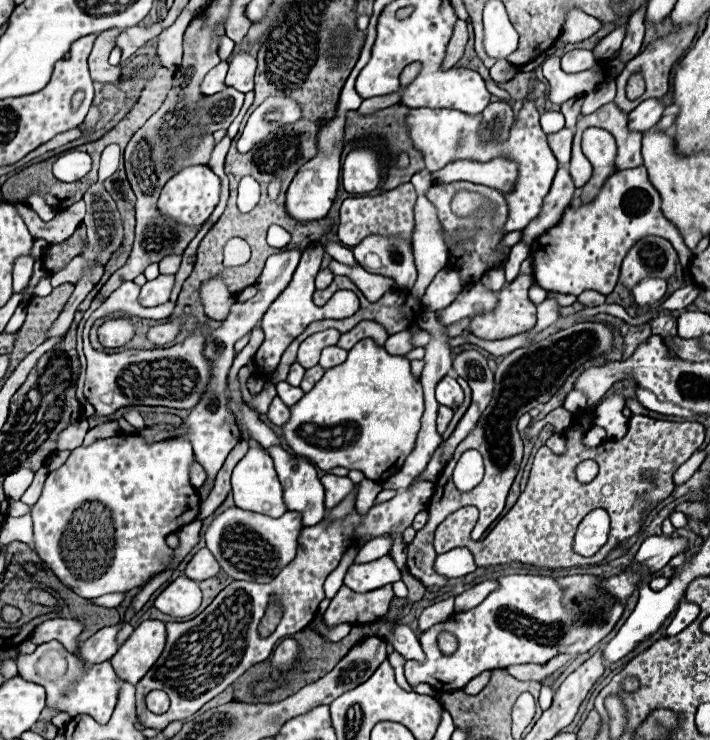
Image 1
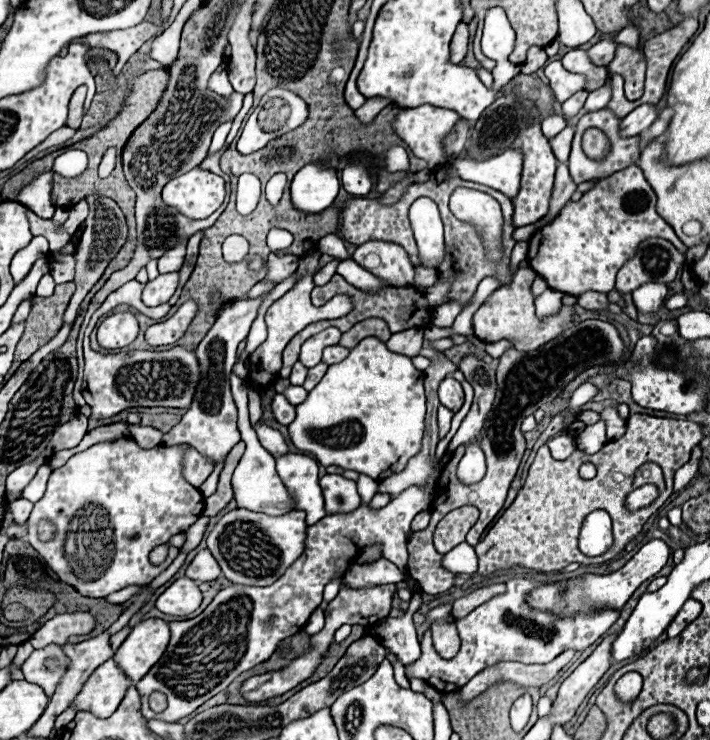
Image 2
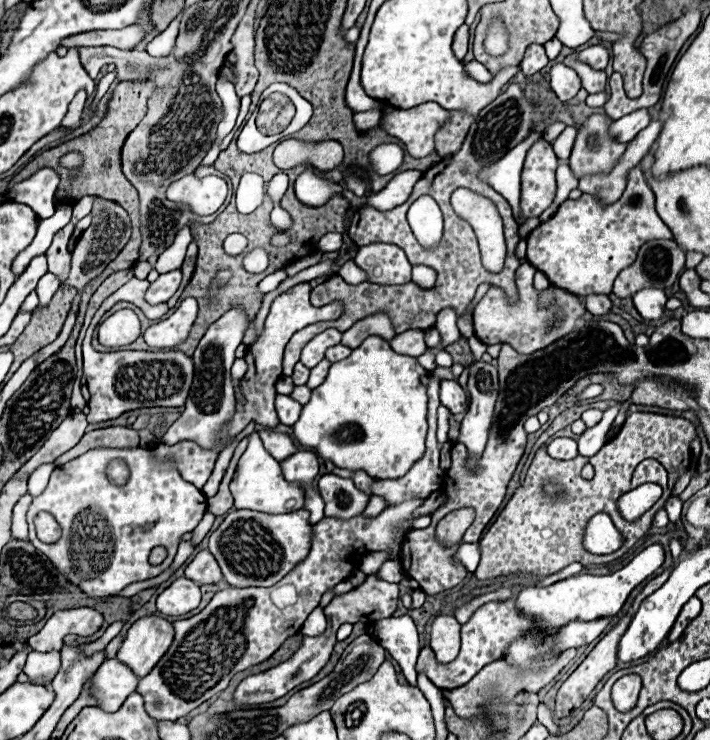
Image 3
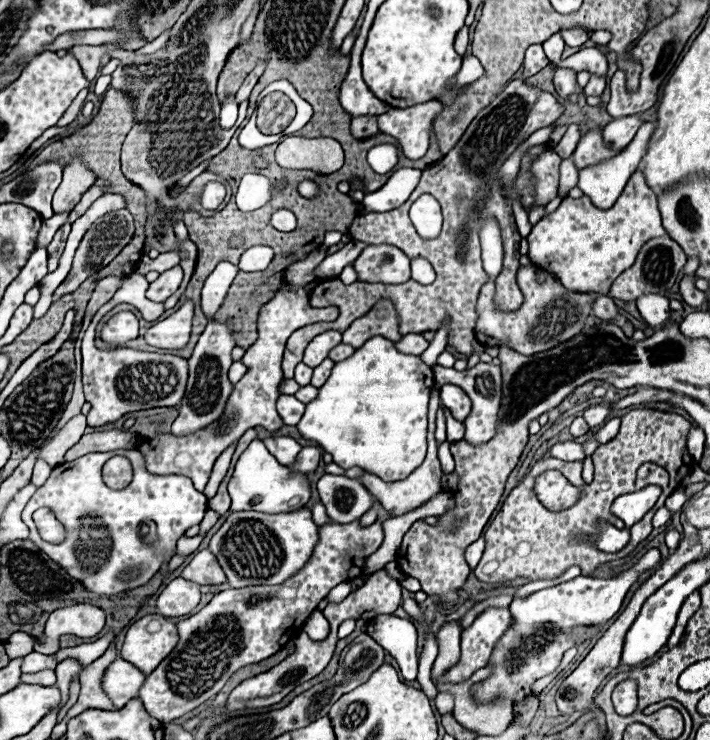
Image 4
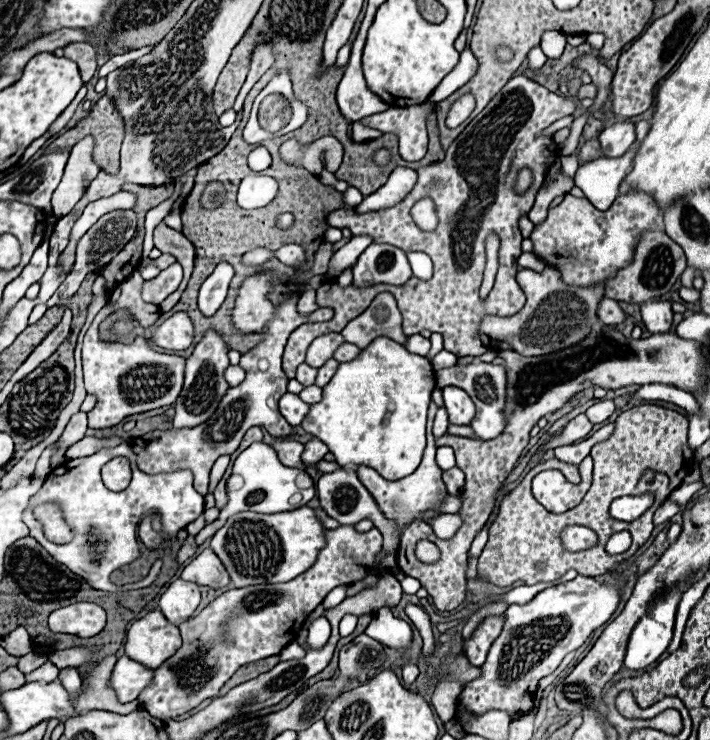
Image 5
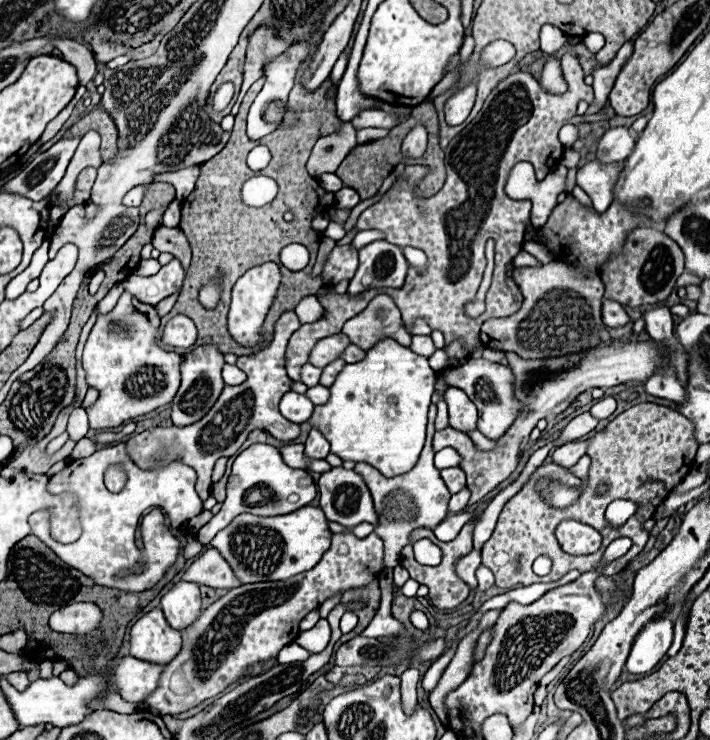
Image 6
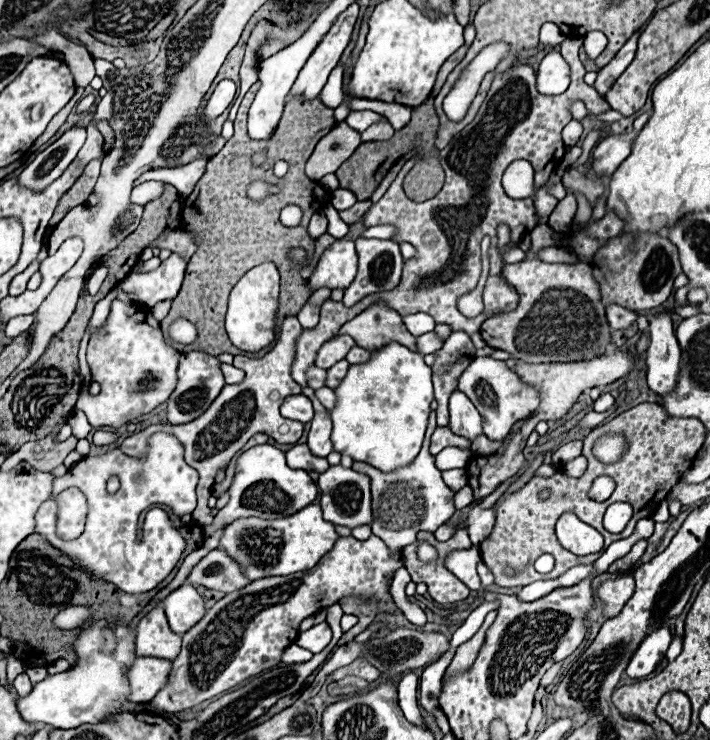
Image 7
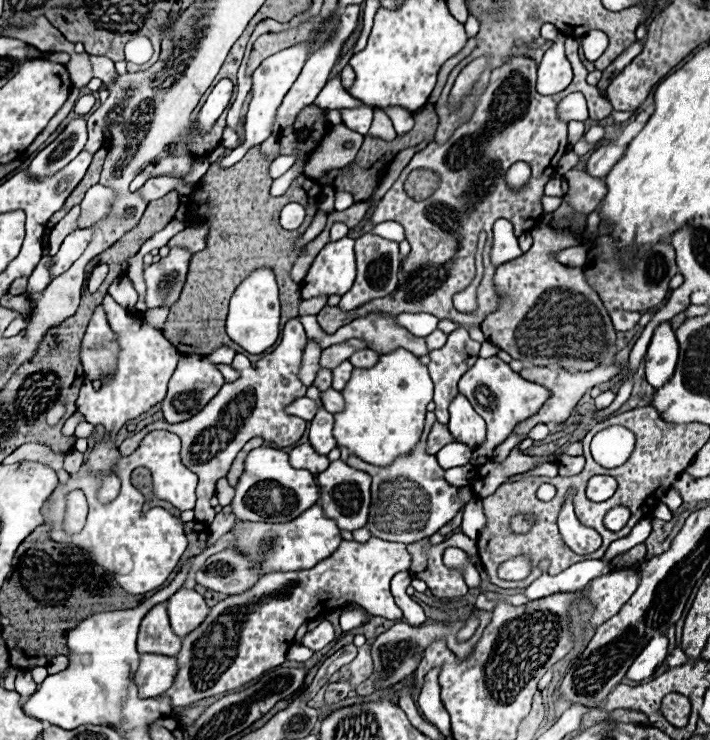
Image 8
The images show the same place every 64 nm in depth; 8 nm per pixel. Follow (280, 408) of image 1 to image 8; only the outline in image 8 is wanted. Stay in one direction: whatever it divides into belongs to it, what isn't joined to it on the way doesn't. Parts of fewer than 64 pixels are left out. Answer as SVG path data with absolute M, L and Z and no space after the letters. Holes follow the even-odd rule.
M302 396L302 398L296 398L292 404L288 404L284 412L290 414L290 416L298 416L298 418L302 418L302 420L308 422L316 414L316 404L314 404L314 400Z

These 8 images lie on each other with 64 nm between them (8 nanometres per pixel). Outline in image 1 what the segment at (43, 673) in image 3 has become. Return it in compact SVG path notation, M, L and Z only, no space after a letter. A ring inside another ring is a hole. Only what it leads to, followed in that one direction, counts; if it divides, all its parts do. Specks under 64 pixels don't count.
M50 640L46 644L40 644L32 654L18 654L16 656L16 664L18 664L18 672L20 676L24 676L26 680L32 680L40 686L46 688L46 708L56 708L58 712L66 712L70 716L78 716L78 714L90 714L96 722L106 724L112 716L112 710L116 706L116 696L118 696L118 686L122 684L122 680L118 680L116 672L112 670L112 666L108 662L102 664L92 664L92 666L82 666L82 662L64 650L64 646L58 640ZM46 650L60 650L66 660L68 660L68 672L62 676L62 680L56 682L46 682L44 678L40 678L34 670L38 658L46 652ZM66 688L70 688L66 692Z

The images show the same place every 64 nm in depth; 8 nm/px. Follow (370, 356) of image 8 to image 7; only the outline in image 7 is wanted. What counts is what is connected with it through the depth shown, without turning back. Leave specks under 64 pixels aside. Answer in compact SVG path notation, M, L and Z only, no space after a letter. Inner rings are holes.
M354 346L354 348L350 348L350 352L346 354L346 360L348 360L350 364L360 364L360 362L368 360L368 356L370 356L368 350L364 350L364 348L360 348L360 346Z

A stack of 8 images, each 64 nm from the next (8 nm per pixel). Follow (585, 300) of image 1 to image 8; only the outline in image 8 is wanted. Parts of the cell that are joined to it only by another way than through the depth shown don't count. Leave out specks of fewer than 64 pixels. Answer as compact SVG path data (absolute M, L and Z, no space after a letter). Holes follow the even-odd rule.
M614 310L610 312L610 318L612 318L612 324L616 330L620 332L626 332L626 330L632 330L638 320L640 320L640 312L624 312L624 310Z

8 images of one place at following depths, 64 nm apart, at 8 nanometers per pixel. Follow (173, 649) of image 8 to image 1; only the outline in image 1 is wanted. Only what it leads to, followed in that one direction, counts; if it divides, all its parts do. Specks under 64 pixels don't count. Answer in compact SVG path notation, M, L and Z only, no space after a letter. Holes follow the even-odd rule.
M146 620L132 636L120 646L120 650L110 658L116 676L124 682L138 684L140 678L154 666L164 650L164 622Z

